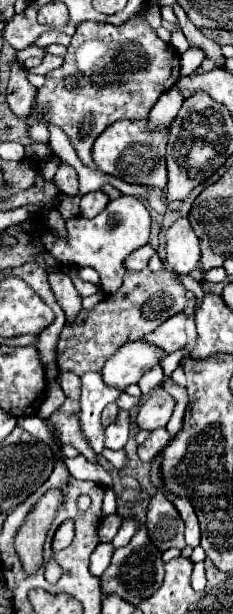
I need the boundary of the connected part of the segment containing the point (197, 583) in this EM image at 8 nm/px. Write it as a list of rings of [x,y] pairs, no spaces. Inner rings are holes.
[[[198,562],[194,564],[191,585],[195,591],[202,591],[206,587],[207,579],[205,574],[204,562]]]

